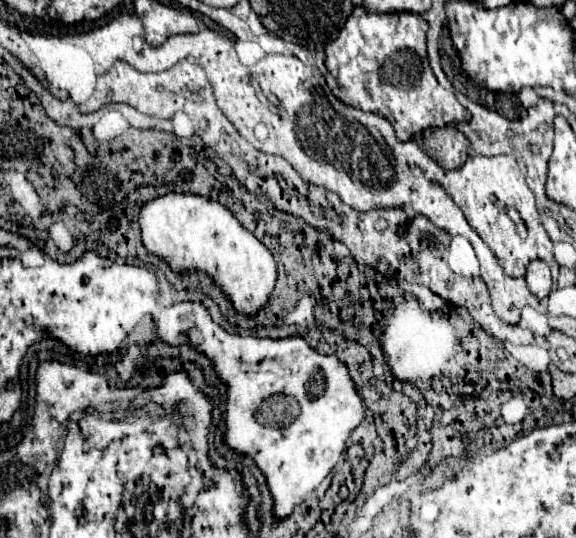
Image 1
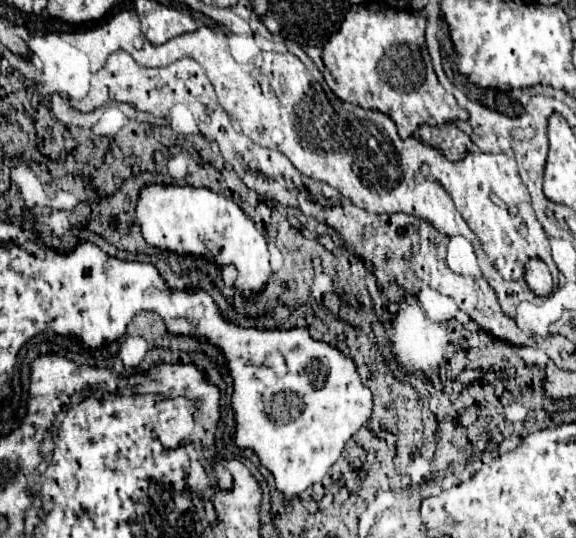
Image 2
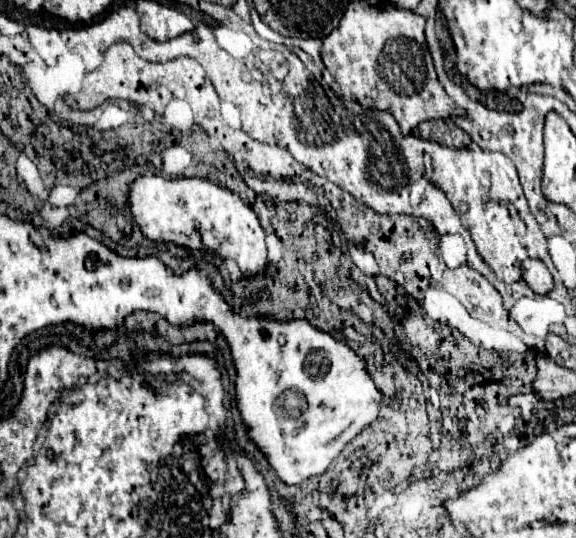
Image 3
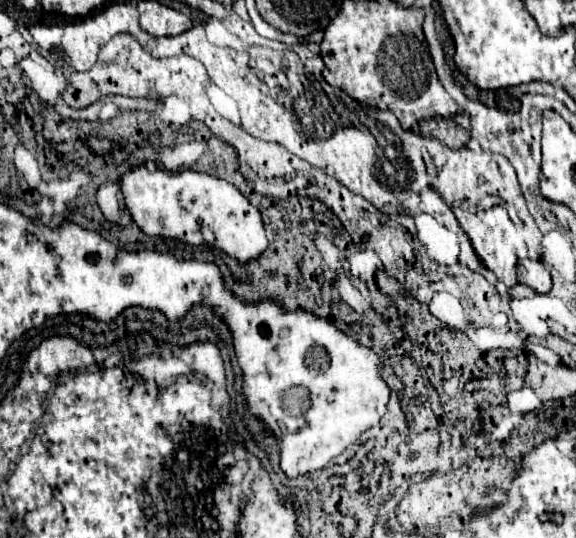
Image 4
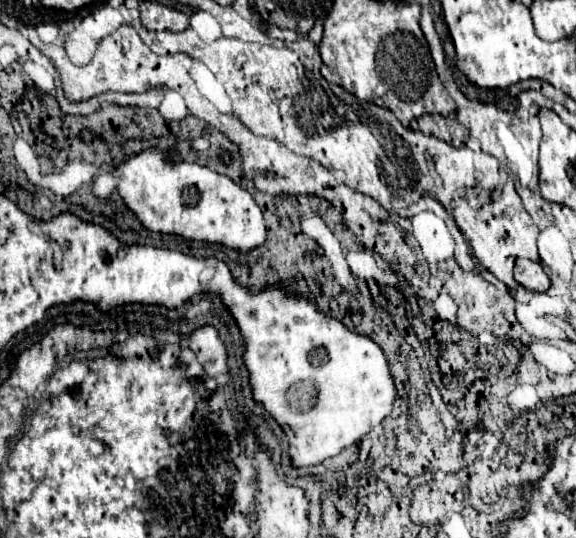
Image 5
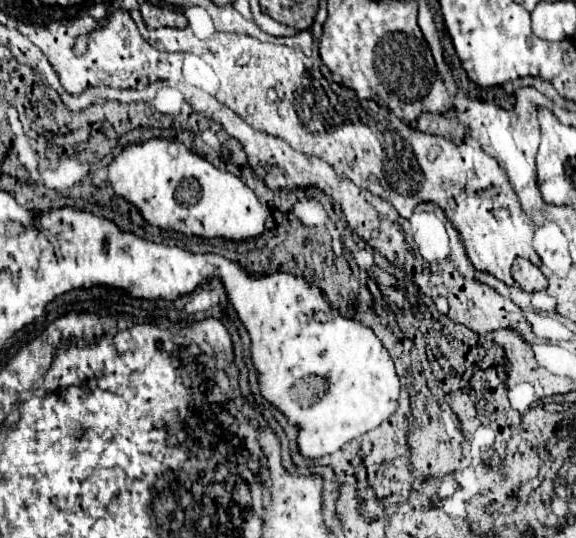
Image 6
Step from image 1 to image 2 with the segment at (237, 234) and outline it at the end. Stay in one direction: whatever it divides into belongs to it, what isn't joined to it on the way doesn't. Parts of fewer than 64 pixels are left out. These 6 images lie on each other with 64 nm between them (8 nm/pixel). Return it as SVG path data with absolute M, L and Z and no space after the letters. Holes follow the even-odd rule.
M148 186L140 192L138 204L136 204L136 222L142 228L142 236L148 242L148 246L154 246L158 250L168 250L178 256L202 256L208 262L216 262L216 266L232 264L238 270L234 288L242 298L254 298L258 296L266 284L272 278L272 266L270 266L270 254L266 248L264 236L254 228L254 222L228 198L208 190L208 188L192 188L192 186ZM206 242L212 242L218 252L208 250Z

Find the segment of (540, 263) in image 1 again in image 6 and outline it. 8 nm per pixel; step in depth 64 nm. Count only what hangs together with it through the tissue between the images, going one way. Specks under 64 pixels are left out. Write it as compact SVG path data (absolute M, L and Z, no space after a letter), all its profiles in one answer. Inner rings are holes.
M516 258L514 266L512 266L512 278L516 280L516 284L526 290L526 292L536 292L536 290L544 290L548 288L548 280L542 274L542 270L538 266L534 266L530 260L526 258Z

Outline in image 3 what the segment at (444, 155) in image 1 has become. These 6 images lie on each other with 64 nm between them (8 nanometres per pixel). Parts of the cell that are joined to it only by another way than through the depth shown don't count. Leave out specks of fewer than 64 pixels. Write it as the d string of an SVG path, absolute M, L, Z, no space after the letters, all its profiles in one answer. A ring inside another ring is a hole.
M432 120L432 122L422 122L418 126L420 138L438 142L448 148L468 148L470 146L470 136L460 130L452 120Z

